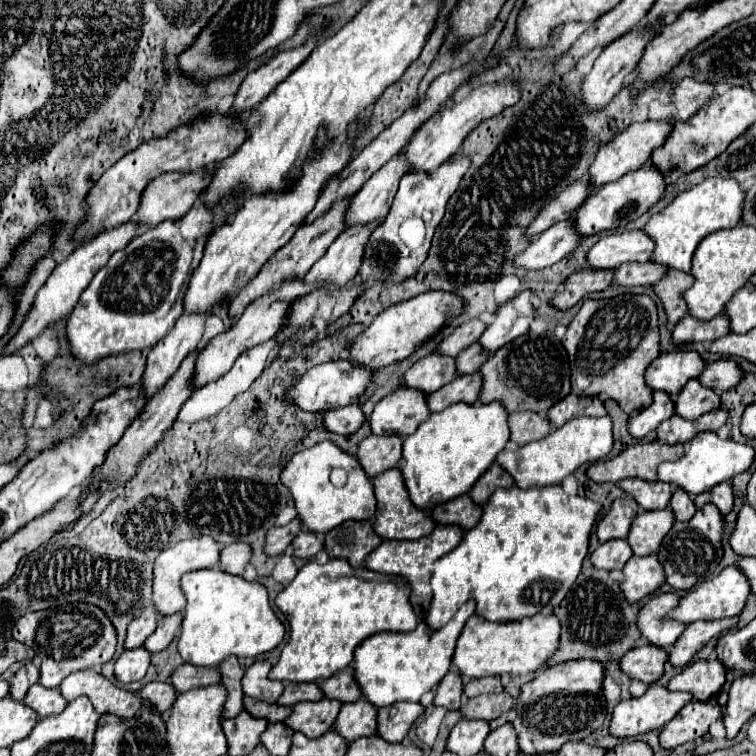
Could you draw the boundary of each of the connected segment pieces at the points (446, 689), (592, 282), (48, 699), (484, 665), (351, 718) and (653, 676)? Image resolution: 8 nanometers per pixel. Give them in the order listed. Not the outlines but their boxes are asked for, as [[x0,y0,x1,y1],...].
[[435,670,463,710],[553,268,613,310],[25,684,67,718],[453,614,561,678],[335,698,377,742],[621,642,667,684]]

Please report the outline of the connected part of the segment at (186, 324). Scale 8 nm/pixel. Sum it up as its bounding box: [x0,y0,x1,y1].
[141,314,205,400]

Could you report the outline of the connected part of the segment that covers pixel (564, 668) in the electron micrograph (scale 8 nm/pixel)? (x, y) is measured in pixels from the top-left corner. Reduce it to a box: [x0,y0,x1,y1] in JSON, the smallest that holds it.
[513,660,607,754]

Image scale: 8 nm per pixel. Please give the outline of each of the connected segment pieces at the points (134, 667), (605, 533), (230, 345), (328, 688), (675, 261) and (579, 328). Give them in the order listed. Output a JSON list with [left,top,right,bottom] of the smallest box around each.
[[115,646,151,684],[597,496,639,542],[191,280,313,390],[321,666,361,702],[643,176,745,272],[563,294,661,414]]

